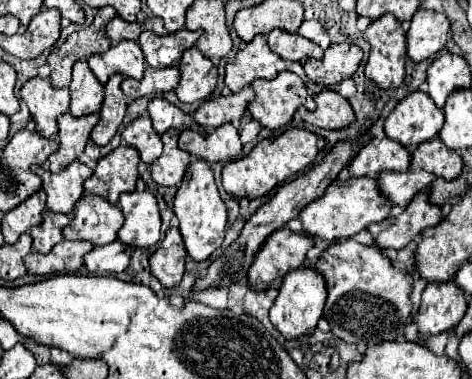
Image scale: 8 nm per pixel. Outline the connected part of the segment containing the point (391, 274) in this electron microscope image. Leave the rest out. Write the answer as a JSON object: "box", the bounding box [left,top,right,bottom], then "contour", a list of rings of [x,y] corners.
{"box":[315,239,413,347],"contour":[[[347,239],[341,243],[333,243],[325,255],[315,263],[315,269],[323,273],[327,281],[327,303],[323,317],[331,325],[331,333],[345,343],[365,343],[367,347],[383,343],[383,341],[405,341],[405,327],[413,321],[413,277],[401,269],[397,269],[391,259],[379,247],[365,247],[359,245],[355,239]]]}

